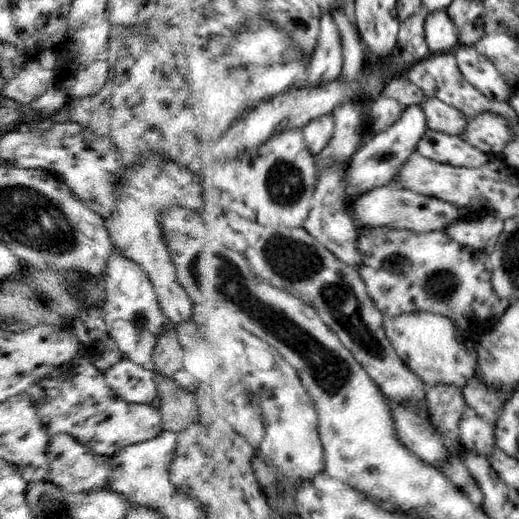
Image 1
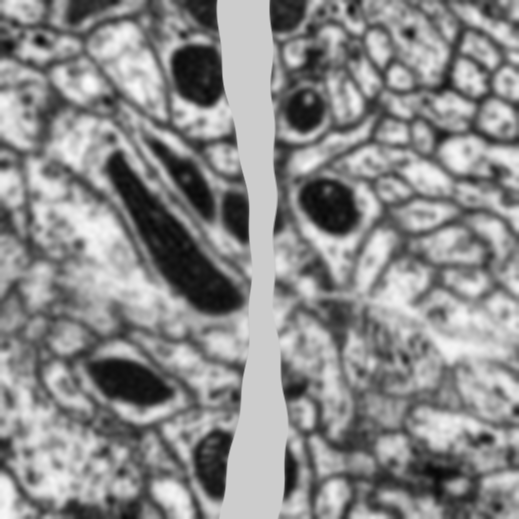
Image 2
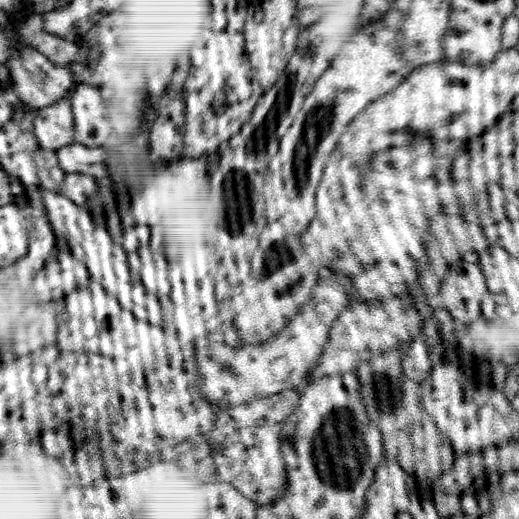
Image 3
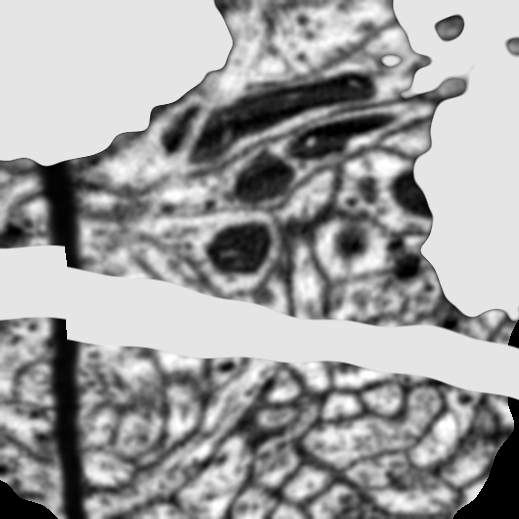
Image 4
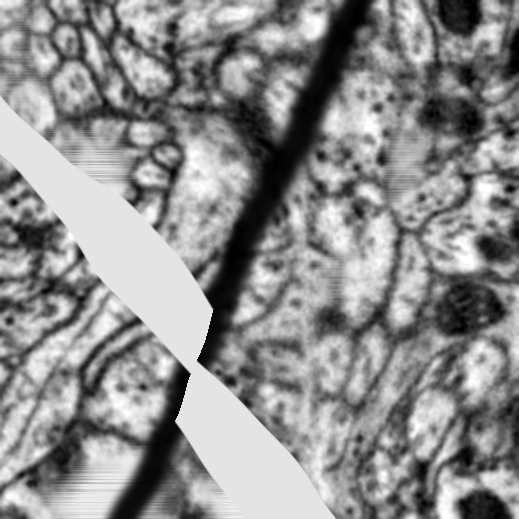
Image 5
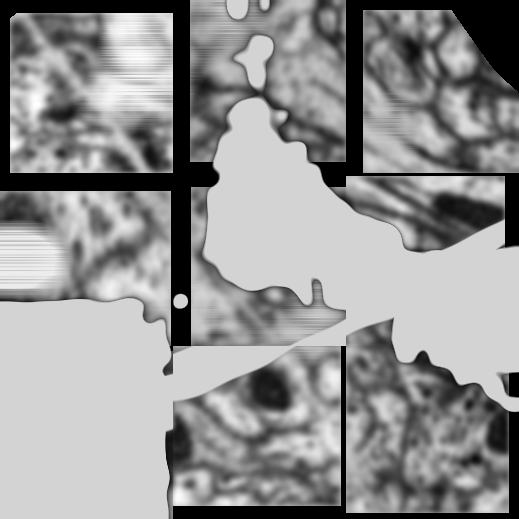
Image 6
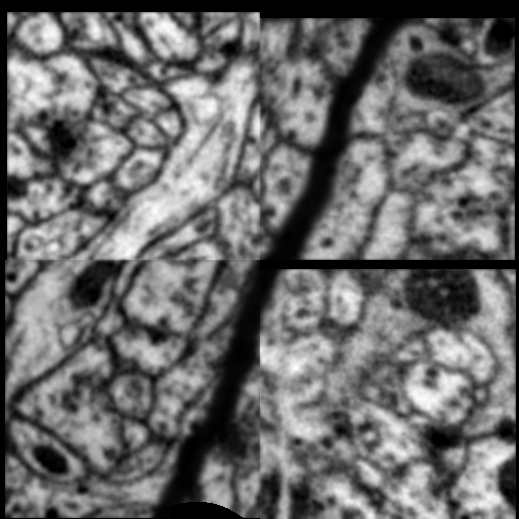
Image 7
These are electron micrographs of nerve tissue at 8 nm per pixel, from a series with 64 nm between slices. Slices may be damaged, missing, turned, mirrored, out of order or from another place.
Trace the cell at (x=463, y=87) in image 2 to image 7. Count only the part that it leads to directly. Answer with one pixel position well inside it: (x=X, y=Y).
(x=88, y=29)

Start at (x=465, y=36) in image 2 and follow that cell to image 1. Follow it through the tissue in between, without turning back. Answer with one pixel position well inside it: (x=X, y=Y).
(x=468, y=17)

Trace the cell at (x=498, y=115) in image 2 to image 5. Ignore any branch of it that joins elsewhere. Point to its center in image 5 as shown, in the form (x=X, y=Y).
(x=102, y=19)

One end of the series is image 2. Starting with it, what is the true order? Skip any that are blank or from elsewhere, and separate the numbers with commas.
2, 4, 1, 3, 5, 7, 6

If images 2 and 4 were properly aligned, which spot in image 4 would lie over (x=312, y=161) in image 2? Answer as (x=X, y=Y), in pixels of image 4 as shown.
(x=293, y=238)

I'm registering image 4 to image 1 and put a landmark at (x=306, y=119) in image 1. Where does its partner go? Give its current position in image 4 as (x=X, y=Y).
(x=203, y=368)

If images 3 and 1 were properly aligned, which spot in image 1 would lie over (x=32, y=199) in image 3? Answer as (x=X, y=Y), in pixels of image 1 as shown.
(x=395, y=59)

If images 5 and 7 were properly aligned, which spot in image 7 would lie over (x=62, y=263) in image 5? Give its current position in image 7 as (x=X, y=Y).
(x=97, y=168)

